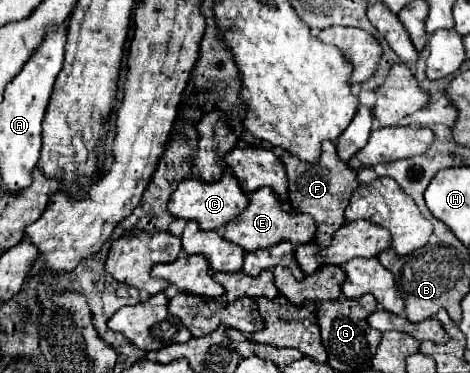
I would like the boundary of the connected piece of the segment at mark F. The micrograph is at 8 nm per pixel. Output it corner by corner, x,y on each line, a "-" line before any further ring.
324,141
324,145
322,145
320,167
316,167
312,163
304,163
304,161
296,159
294,155
288,155
288,153
284,153
282,163
286,165
286,171
288,171
288,181
290,181
288,191
290,191
292,207
296,211
312,215
318,229
322,231
314,237
314,241
322,247
330,245
334,233
344,225
344,209
348,205
348,199
350,199
352,191
356,191
360,185
356,179
356,173
344,161
338,159
336,147
332,141

